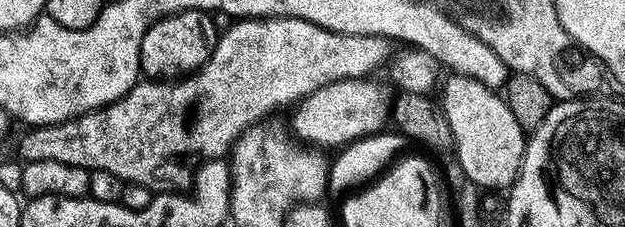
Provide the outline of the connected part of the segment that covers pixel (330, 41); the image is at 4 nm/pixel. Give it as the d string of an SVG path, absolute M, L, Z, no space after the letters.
M283 16L281 18L242 18L234 24L226 33L217 37L216 43L210 57L206 63L198 69L197 72L179 79L177 82L139 82L134 85L128 94L124 94L116 102L112 102L106 108L98 108L94 112L85 112L77 120L65 120L59 124L44 124L34 126L29 129L30 132L23 138L18 146L17 155L26 162L40 162L41 160L51 160L52 162L68 162L68 166L80 166L87 170L112 170L127 184L149 184L153 185L154 175L161 170L165 164L170 164L173 160L178 160L181 156L202 156L203 161L217 160L225 157L229 153L233 143L246 131L252 124L257 124L263 119L262 116L269 108L282 108L285 104L293 105L303 98L315 92L318 88L323 88L326 84L331 84L337 80L360 80L374 74L374 71L385 62L389 61L391 41L384 36L346 36L342 32L330 32L327 28L316 26L307 20L298 20L294 16Z

